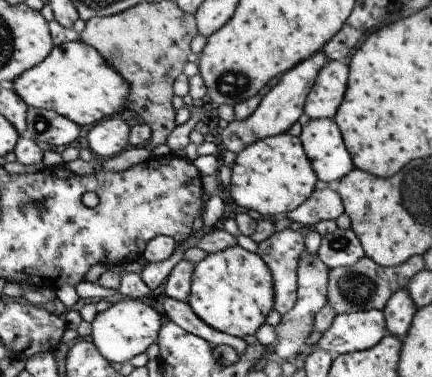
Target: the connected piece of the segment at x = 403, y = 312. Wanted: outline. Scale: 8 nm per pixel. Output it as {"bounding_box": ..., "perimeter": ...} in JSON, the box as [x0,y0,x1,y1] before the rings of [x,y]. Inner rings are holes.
{"bounding_box":[382,288,416,339],"perimeter":[[[407,288],[394,291],[382,309],[387,334],[402,339],[409,329],[416,305]]]}

